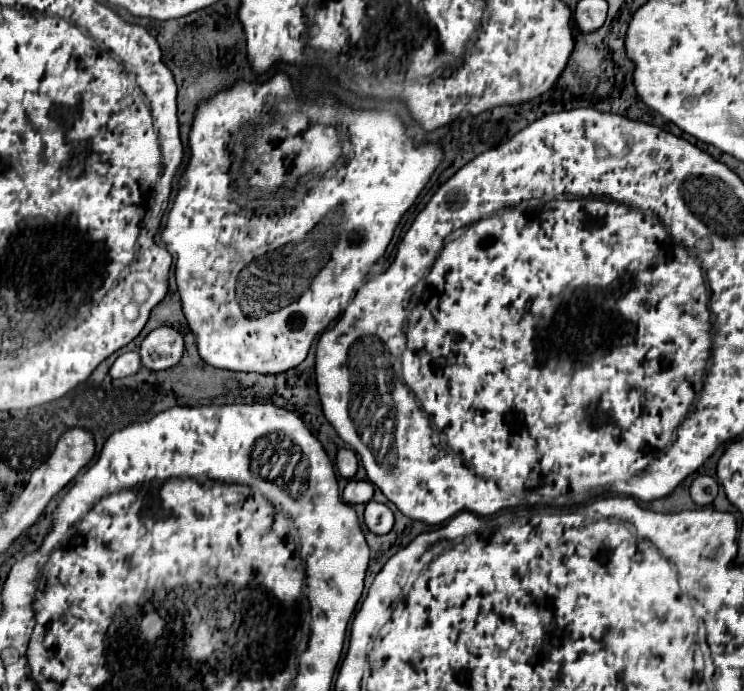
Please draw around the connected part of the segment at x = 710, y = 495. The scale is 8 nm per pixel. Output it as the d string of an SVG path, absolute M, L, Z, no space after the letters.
M696 477L690 485L690 497L696 505L704 507L704 505L710 505L714 501L718 493L718 483L712 479L712 477Z

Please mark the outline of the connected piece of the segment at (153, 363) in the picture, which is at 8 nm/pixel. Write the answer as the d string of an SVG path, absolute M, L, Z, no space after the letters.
M160 327L148 333L138 353L140 353L142 367L152 369L152 371L170 369L180 361L184 353L184 341L176 329Z

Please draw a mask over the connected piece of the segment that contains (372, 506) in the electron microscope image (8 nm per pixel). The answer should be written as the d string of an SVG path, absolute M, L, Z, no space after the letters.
M370 501L364 511L364 523L366 527L376 535L386 535L394 527L394 513L388 505Z

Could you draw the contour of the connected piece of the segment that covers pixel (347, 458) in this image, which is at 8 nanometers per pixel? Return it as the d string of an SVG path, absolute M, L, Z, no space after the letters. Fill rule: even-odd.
M352 449L338 451L338 455L336 455L336 467L338 467L338 471L340 471L342 477L352 479L356 475L356 471L358 471L358 457L356 457L356 453Z

